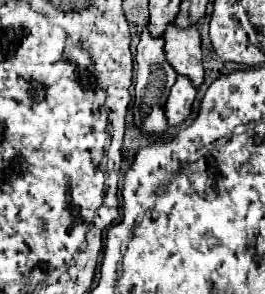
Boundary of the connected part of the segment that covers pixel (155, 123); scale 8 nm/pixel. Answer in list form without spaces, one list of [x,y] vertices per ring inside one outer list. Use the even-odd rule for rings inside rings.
[[[145,25],[141,31],[141,41],[137,45],[137,75],[135,75],[135,99],[133,99],[133,115],[135,125],[145,133],[165,133],[167,129],[167,115],[165,115],[165,103],[169,97],[169,91],[175,83],[175,69],[165,59],[165,39],[155,37],[149,33],[149,27]]]

